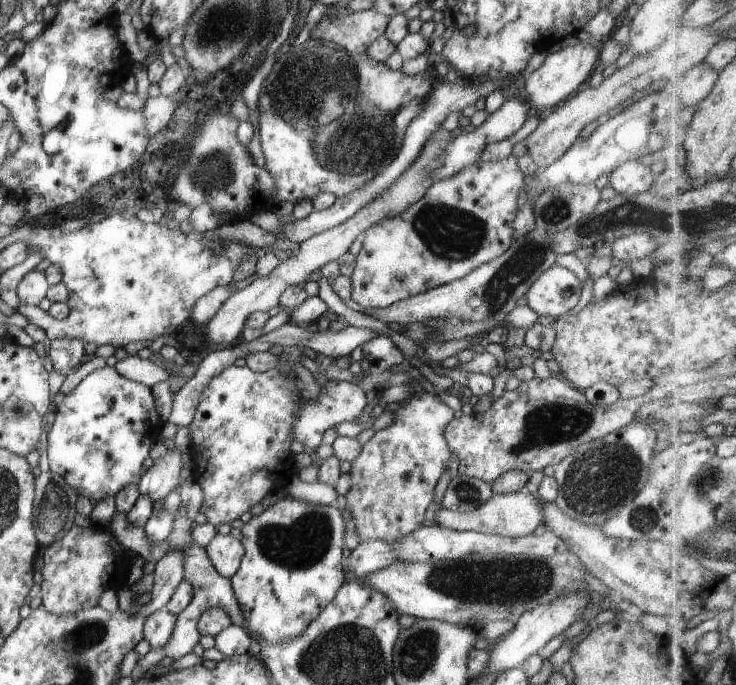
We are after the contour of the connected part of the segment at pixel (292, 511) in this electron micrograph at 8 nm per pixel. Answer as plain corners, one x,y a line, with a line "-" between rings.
289,494
276,501
275,504
265,506
264,510
257,514
257,516
251,515
250,520
242,524
240,528
241,539
240,543
243,545
244,553
240,560
240,565
237,570
230,576
229,582
237,601
238,607
240,608
243,624
245,630
249,629
251,634
255,634
257,638
265,642
279,642
287,641
300,635
306,628
307,625
329,604
329,601
335,596
337,589
343,584
343,570
339,560
341,560
341,552
343,552
343,529
346,519
346,513
337,509
334,504
320,505
304,503
296,501
291,498

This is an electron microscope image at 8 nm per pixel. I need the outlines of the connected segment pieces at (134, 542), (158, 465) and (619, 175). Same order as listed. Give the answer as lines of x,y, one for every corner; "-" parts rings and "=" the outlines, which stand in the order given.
114,512
111,515
108,529
119,545
133,552
135,556
141,556
145,562
149,560
157,562
167,552
166,538
150,546
144,528
130,525
124,514
=
174,446
167,449
163,456
153,460
136,484
138,494
147,495
153,502
164,499
169,492
176,490
183,450
179,446
=
642,159
622,162
607,175
609,186
625,196
647,191
654,179
654,173

